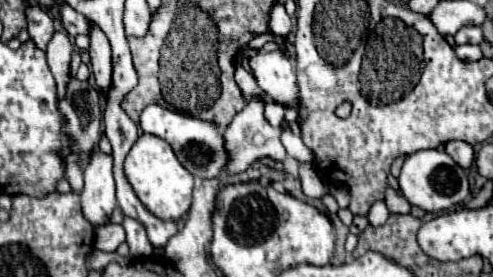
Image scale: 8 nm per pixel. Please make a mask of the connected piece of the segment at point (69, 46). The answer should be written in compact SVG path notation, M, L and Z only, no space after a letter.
M56 32L46 48L48 66L58 82L66 82L70 78L70 60L74 54L74 44L70 42L66 32Z

